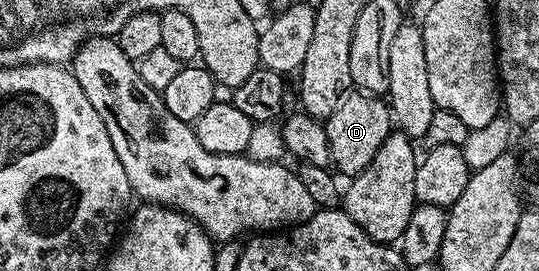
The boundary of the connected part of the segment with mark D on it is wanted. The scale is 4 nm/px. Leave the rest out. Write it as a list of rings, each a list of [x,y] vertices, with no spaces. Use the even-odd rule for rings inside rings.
[[[349,92],[342,97],[335,112],[324,119],[324,124],[330,163],[338,175],[352,176],[363,172],[363,168],[367,168],[367,164],[375,160],[375,152],[379,152],[383,140],[387,140],[391,132],[391,111],[388,101],[380,97],[364,92]]]

